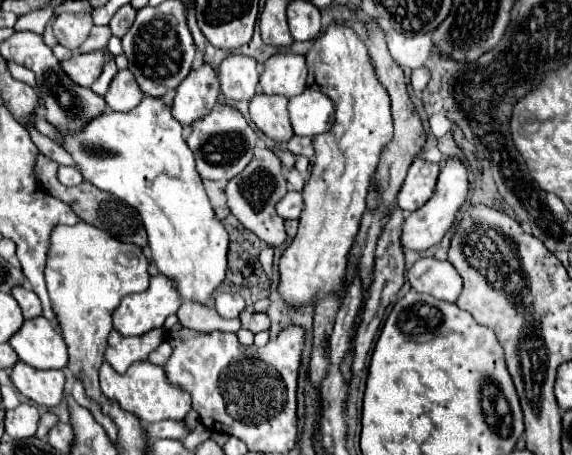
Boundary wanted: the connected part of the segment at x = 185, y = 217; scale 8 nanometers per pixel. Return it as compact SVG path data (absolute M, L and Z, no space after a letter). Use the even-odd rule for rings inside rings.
M147 96L129 114L105 112L101 114L101 118L95 118L95 122L89 122L81 134L63 134L63 148L73 156L85 180L89 180L105 192L111 192L119 200L135 206L135 210L143 218L149 236L151 256L159 272L177 282L181 298L207 304L213 290L225 280L229 236L223 224L215 218L201 176L197 174L195 158L183 138L183 126L173 118L171 106L163 98Z

